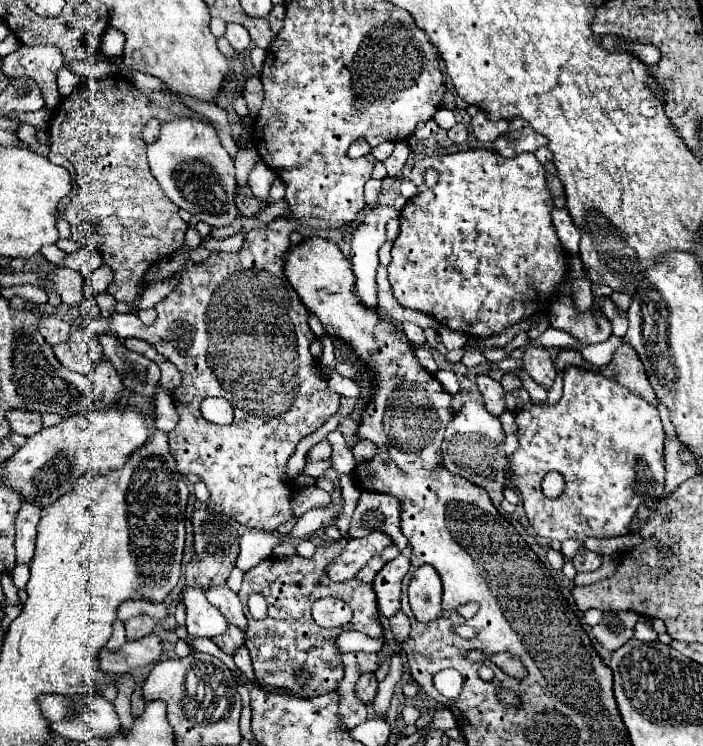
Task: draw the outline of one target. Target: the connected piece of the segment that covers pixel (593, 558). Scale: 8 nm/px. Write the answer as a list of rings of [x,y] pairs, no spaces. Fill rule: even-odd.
[[[581,548],[581,550],[575,554],[573,564],[575,564],[575,568],[577,568],[579,572],[595,570],[595,568],[599,568],[599,566],[601,566],[601,556],[597,556],[597,554],[589,552],[587,548]]]

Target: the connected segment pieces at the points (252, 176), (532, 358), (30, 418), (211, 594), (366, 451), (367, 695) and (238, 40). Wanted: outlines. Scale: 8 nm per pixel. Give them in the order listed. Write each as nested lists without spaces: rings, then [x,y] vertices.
[[[259,160],[253,166],[253,170],[249,172],[249,188],[261,206],[267,206],[267,202],[269,202],[267,198],[269,198],[271,182],[275,180],[275,176],[277,174],[263,160]]]
[[[525,344],[523,348],[523,370],[541,386],[545,386],[547,390],[553,384],[555,378],[555,368],[553,368],[553,360],[549,356],[549,352],[541,346],[533,346],[533,344]]]
[[[9,412],[9,424],[13,432],[23,436],[33,436],[43,428],[39,412]]]
[[[219,584],[217,588],[209,588],[209,592],[205,592],[205,596],[213,606],[217,606],[221,610],[221,614],[227,618],[227,622],[239,626],[241,630],[247,628],[247,620],[241,612],[243,606],[241,606],[239,598],[233,594],[233,590],[227,588],[227,584]]]
[[[361,440],[353,446],[353,456],[357,464],[363,464],[367,460],[371,460],[377,454],[377,446],[371,440]]]
[[[361,674],[357,686],[355,686],[355,694],[359,700],[363,700],[365,704],[371,704],[375,694],[377,694],[377,686],[379,686],[379,680],[375,678],[375,674]]]
[[[227,24],[225,38],[229,40],[229,44],[231,44],[237,52],[245,52],[245,50],[251,46],[249,32],[245,32],[245,28],[243,28],[241,24]]]

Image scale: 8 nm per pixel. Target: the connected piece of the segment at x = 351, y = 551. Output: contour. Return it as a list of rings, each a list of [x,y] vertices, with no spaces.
[[[371,532],[365,538],[347,538],[343,552],[335,558],[333,566],[327,570],[329,578],[335,580],[351,580],[375,554],[379,554],[391,542],[383,532]]]

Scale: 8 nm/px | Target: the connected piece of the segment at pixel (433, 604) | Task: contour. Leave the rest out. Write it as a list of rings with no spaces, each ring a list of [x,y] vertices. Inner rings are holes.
[[[419,566],[411,578],[407,592],[411,610],[417,620],[429,622],[441,616],[441,578],[433,566]]]

